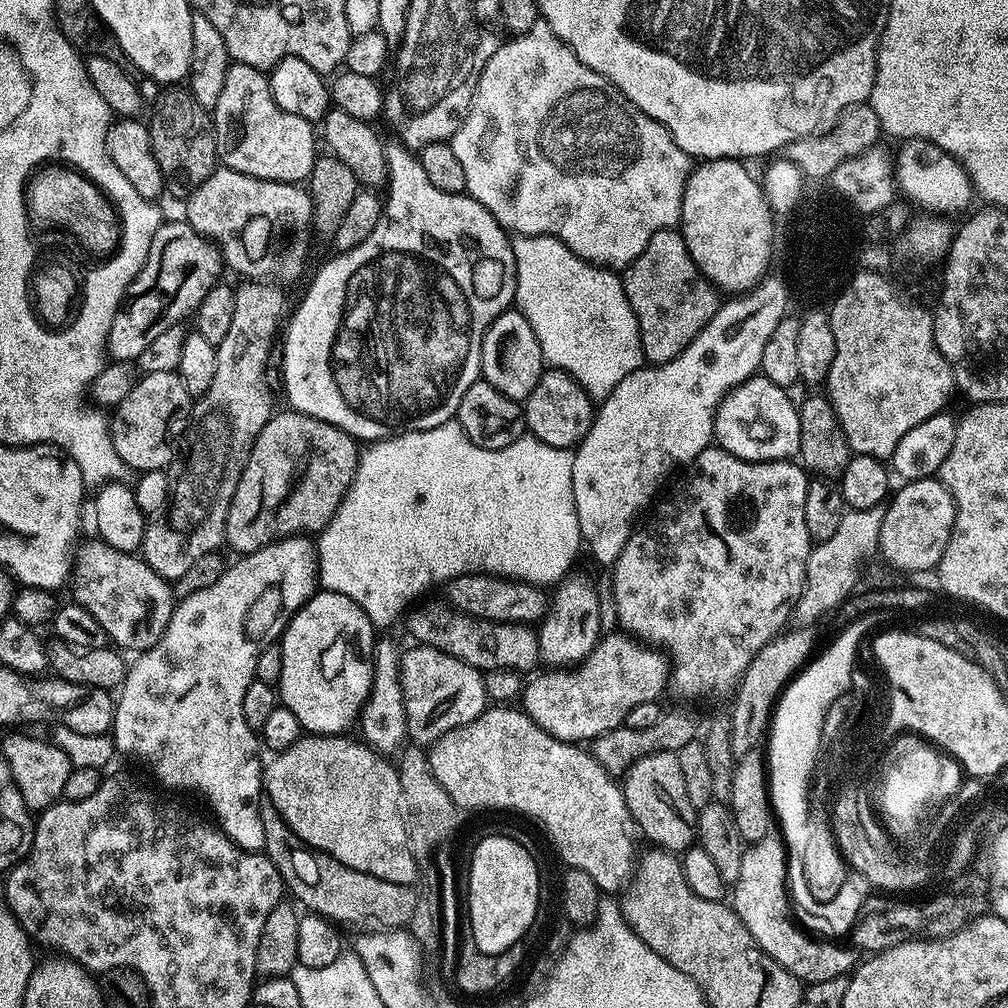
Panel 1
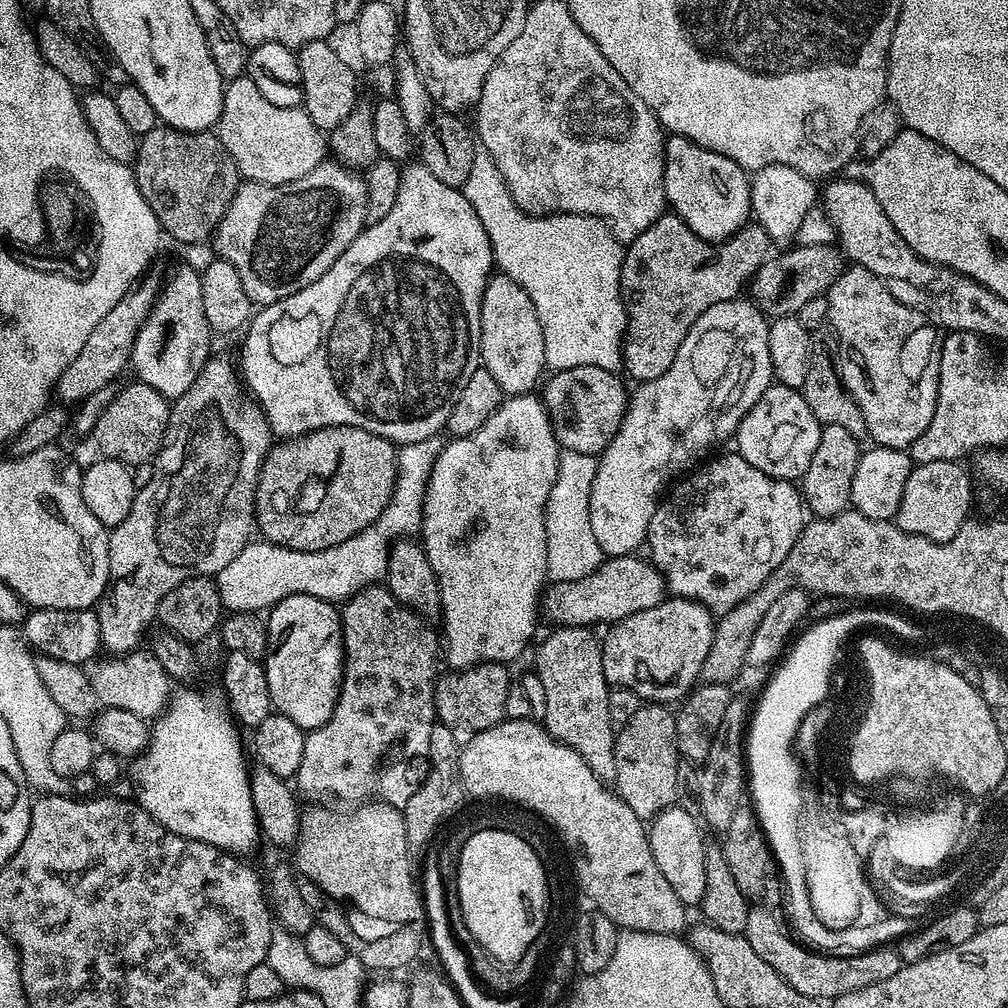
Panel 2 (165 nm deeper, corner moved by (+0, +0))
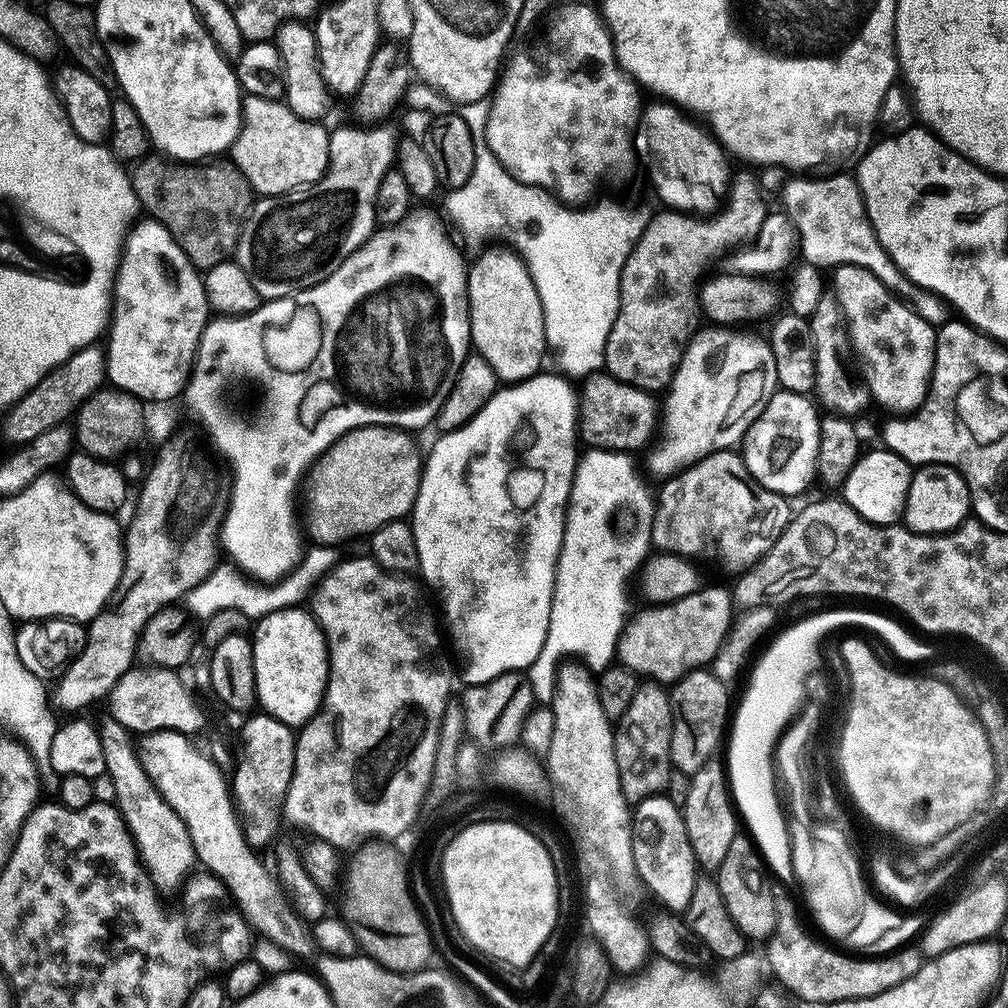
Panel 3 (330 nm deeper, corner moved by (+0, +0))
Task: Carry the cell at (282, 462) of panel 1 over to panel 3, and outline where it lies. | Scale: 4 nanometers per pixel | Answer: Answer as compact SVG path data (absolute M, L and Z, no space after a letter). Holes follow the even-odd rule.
M369 424L366 428L348 432L324 454L322 463L315 469L316 477L315 472L311 477L312 489L308 492L310 522L306 526L316 532L317 545L336 546L332 544L340 544L351 536L367 537L382 526L405 519L411 513L418 498L422 471L422 452L420 456L420 448L412 441L412 436L411 431L402 428Z

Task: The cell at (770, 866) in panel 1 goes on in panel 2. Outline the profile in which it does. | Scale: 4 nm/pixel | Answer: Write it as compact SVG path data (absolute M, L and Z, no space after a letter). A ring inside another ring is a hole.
M749 907L746 918L746 930L742 933L750 946L762 957L762 962L774 966L776 973L798 994L809 996L821 1002L837 1000L839 996L850 994L854 990L862 990L866 986L874 986L874 982L886 982L886 978L894 978L902 967L897 949L892 946L875 947L869 951L857 951L852 955L821 954L803 943L792 941L793 933L776 917L772 908Z

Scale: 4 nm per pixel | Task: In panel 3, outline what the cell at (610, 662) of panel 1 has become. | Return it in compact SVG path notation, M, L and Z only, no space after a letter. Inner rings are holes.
M701 586L694 594L686 594L686 598L675 600L669 604L647 606L640 613L633 615L624 626L620 635L618 649L619 663L636 673L637 677L647 678L649 681L665 686L671 686L681 680L686 672L694 672L711 665L718 654L722 642L728 637L734 619L734 597L727 587L708 588Z

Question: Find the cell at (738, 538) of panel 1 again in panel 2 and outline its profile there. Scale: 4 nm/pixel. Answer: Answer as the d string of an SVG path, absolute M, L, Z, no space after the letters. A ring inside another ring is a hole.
M739 454L720 456L705 468L699 468L695 469L696 473L693 471L673 483L667 495L657 503L656 513L650 518L646 548L652 551L651 563L664 576L667 591L673 597L697 600L705 604L709 612L723 614L754 594L754 590L782 566L804 529L806 509L795 483L762 474L762 470L750 466Z

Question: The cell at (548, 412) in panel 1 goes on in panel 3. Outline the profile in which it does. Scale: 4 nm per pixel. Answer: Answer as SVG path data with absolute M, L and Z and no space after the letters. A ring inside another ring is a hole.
M607 372L593 373L585 384L578 404L578 428L585 445L636 454L639 448L647 449L653 443L656 416L658 420L658 400L653 393L622 383Z

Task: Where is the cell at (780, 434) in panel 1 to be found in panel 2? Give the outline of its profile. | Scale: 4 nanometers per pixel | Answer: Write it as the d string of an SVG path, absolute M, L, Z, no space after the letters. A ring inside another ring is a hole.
M773 382L742 418L736 428L734 444L740 447L737 449L742 459L762 470L762 474L776 480L796 482L804 475L806 466L810 466L814 450L818 450L821 427L810 406L806 406L803 391Z

